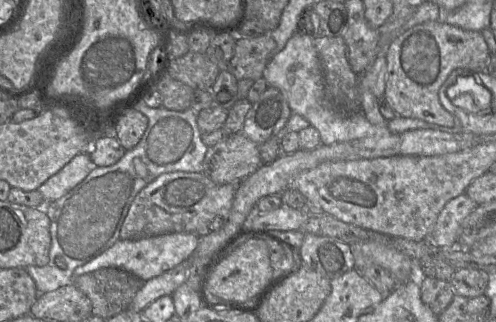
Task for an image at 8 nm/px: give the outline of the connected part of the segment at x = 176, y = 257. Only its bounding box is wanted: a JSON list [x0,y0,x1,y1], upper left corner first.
[73,232,199,282]

